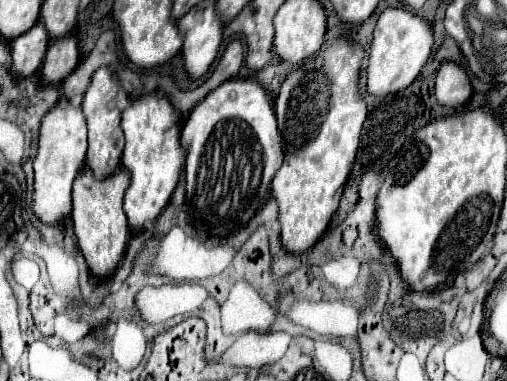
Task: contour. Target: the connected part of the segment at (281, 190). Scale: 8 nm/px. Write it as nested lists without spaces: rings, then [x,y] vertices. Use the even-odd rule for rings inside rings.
[[[336,38],[324,52],[318,54],[320,62],[312,70],[294,70],[286,76],[280,94],[276,98],[276,120],[278,120],[278,134],[282,138],[282,150],[284,150],[284,162],[280,170],[272,178],[272,196],[278,202],[280,216],[278,222],[282,226],[280,240],[286,250],[290,252],[304,252],[326,230],[332,214],[338,208],[340,202],[340,190],[344,188],[348,174],[352,170],[362,124],[366,120],[366,102],[360,94],[358,82],[360,82],[360,64],[364,58],[364,48],[360,44],[354,44],[346,38]]]

